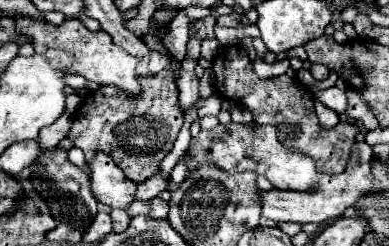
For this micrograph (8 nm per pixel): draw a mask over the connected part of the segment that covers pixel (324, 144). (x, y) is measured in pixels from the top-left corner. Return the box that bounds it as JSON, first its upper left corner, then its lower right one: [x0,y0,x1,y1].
[214,47,360,175]

